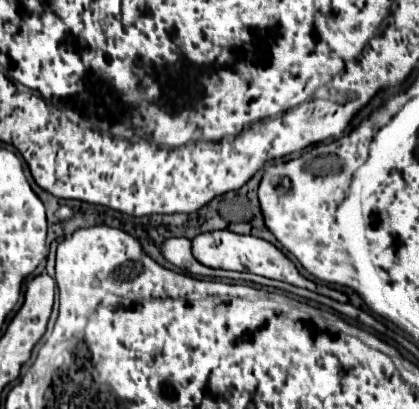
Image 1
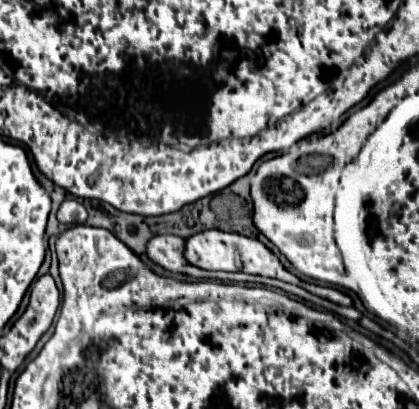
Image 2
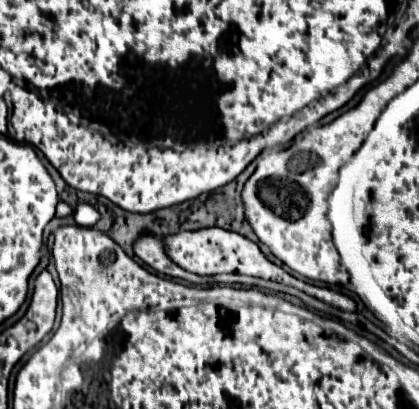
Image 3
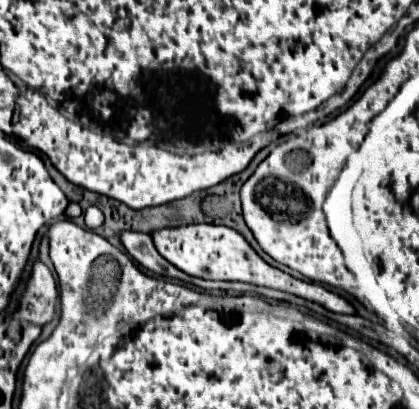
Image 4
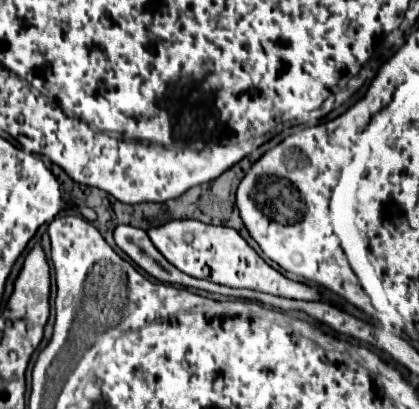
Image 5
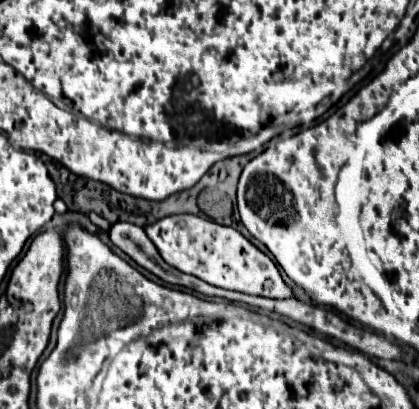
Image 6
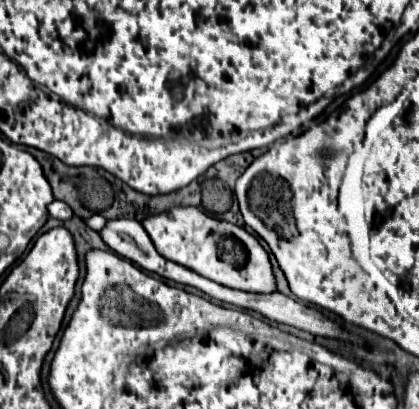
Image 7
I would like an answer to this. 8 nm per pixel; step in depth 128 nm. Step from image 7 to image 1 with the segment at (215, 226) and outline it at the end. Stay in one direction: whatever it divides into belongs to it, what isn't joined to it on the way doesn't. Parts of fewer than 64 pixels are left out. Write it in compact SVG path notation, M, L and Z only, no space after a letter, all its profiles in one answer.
M226 230L200 234L200 236L196 236L192 240L192 252L194 252L196 260L200 260L204 266L210 266L210 268L238 270L238 272L246 270L246 272L252 272L252 274L258 274L258 276L266 276L266 278L288 282L288 284L294 284L294 286L300 286L300 288L306 288L306 290L314 290L318 294L328 296L328 298L338 300L338 302L348 302L344 292L334 290L334 288L330 288L326 284L312 282L312 280L304 278L288 256L284 256L274 244L270 244L270 242L266 242L262 238L256 238L256 236L242 236L242 234L232 234L232 232L226 232Z

